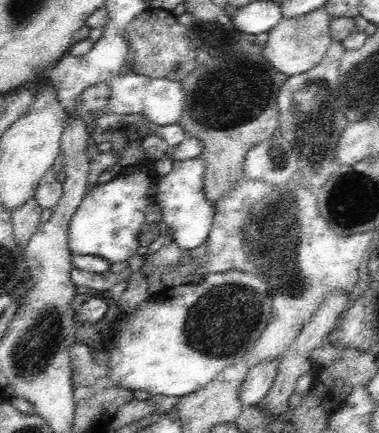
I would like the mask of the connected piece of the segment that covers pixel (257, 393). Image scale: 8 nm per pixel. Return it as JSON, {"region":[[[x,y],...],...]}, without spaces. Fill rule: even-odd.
{"region":[[[268,360],[250,370],[239,389],[239,400],[243,406],[254,406],[262,402],[271,390],[279,368],[279,360]]]}

